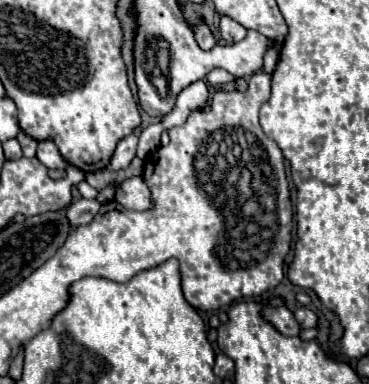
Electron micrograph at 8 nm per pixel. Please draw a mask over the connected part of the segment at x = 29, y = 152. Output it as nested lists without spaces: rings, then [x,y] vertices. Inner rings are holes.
[[[20,131],[17,135],[17,140],[23,148],[23,155],[27,158],[33,158],[36,156],[38,142],[32,137],[30,138],[24,131]]]

